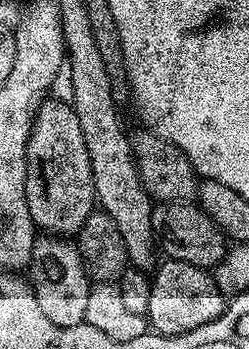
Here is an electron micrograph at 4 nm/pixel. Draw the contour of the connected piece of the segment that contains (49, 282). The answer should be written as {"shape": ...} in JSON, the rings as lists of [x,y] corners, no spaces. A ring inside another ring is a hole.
{"shape":[[[39,237],[34,244],[32,261],[28,267],[29,281],[44,316],[57,326],[75,326],[84,320],[84,308],[88,308],[88,292],[92,285],[91,275],[83,265],[81,252],[69,237]]]}

